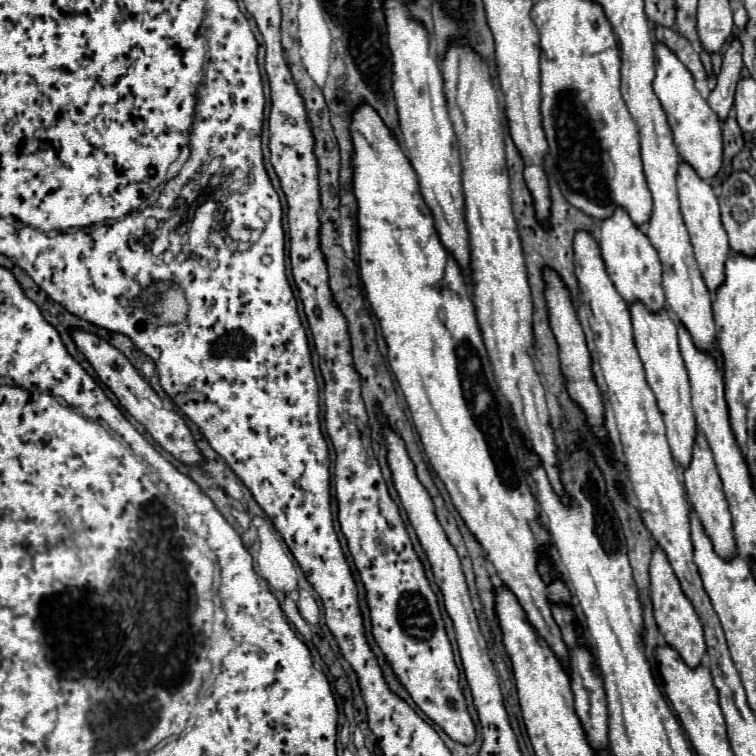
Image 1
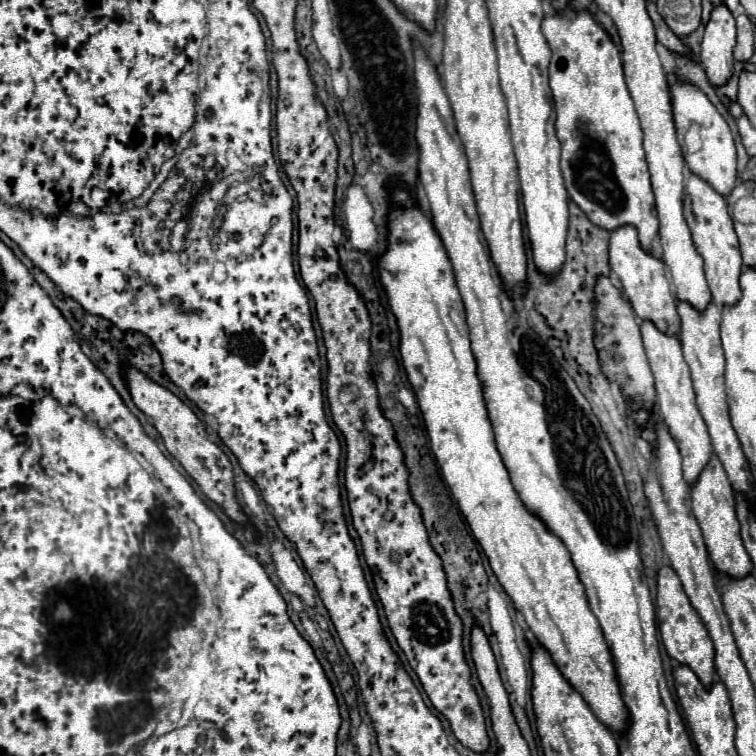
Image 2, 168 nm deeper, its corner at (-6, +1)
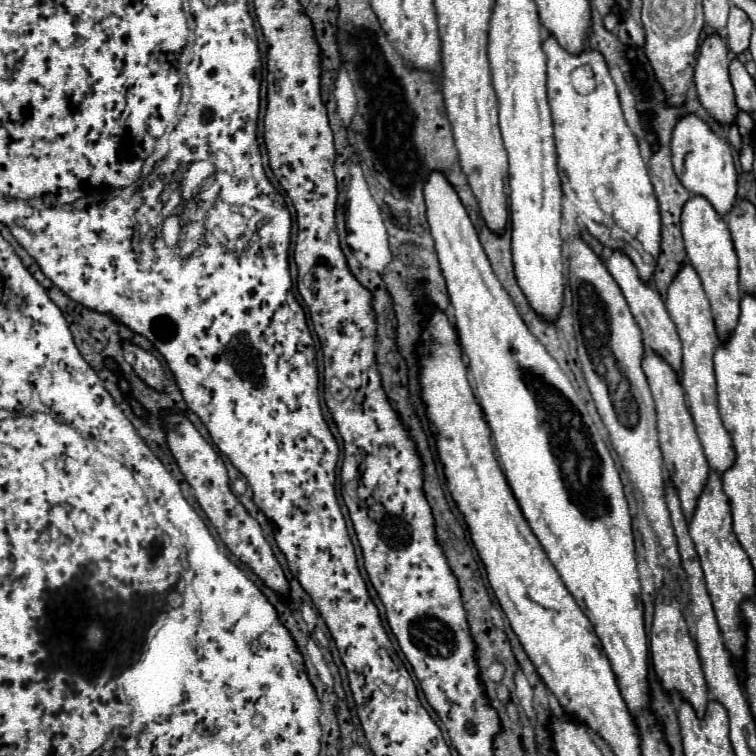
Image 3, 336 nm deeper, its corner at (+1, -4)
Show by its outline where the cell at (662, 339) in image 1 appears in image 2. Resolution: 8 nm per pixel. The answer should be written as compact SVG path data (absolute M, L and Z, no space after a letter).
M643 321L641 323L641 335L643 335L643 347L649 359L649 367L651 373L655 377L655 391L657 391L657 411L661 415L661 419L667 423L671 437L675 439L679 453L683 457L683 477L689 485L695 483L695 479L699 477L701 469L707 465L709 457L711 457L711 439L707 433L707 425L695 405L695 391L693 391L693 383L691 383L691 375L689 375L689 367L683 359L681 353L681 343L679 337L675 335L667 335L661 333L651 321Z

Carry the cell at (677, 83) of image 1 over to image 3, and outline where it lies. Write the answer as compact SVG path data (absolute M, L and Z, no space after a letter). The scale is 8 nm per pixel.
M688 114L676 124L672 134L672 162L676 176L680 178L680 182L684 182L684 188L690 194L704 196L720 216L732 210L738 192L738 176L730 146L720 140L698 116Z

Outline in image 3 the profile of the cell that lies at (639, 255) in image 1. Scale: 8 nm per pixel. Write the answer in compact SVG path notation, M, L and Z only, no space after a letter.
M614 250L612 258L606 262L606 268L608 268L608 272L612 274L612 278L616 280L616 284L620 286L620 290L622 290L622 294L624 294L628 306L630 306L630 312L632 312L636 324L638 324L640 330L642 330L644 346L646 346L648 350L654 350L656 354L660 354L660 356L680 374L680 370L682 370L682 344L680 344L676 326L674 326L674 322L670 320L670 316L668 316L668 312L666 312L666 306L664 306L660 294L658 294L656 290L652 290L646 282L640 280L640 276L638 276L638 272L636 272L632 260L630 260L626 254L618 252L618 250Z

